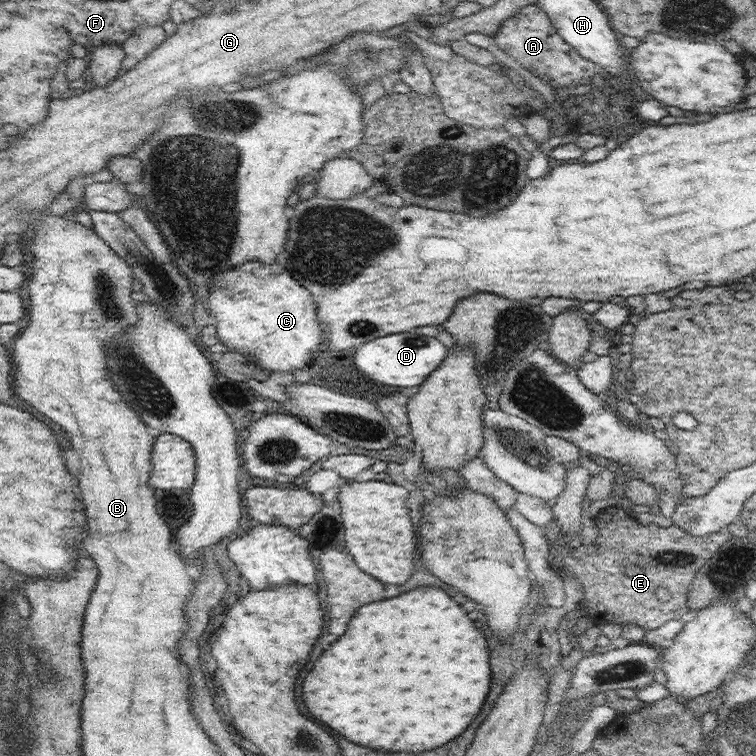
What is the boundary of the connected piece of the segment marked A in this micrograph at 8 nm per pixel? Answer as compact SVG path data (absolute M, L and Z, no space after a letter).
M537 4L522 8L513 18L506 18L498 33L494 35L494 40L500 49L535 76L545 80L551 88L578 86L581 80L595 78L594 74L599 70L592 62L579 56L578 52L560 36L550 18Z

